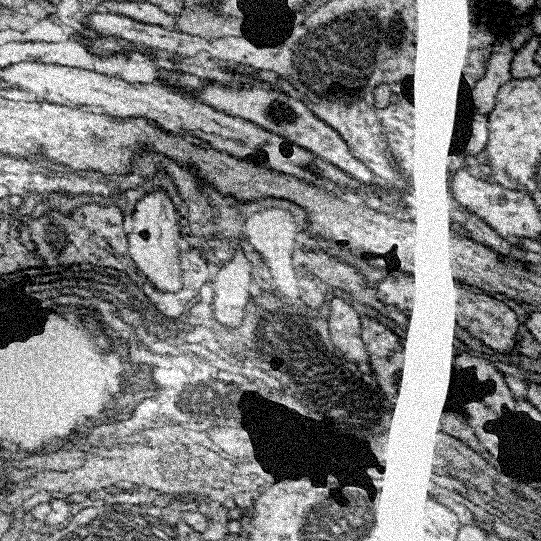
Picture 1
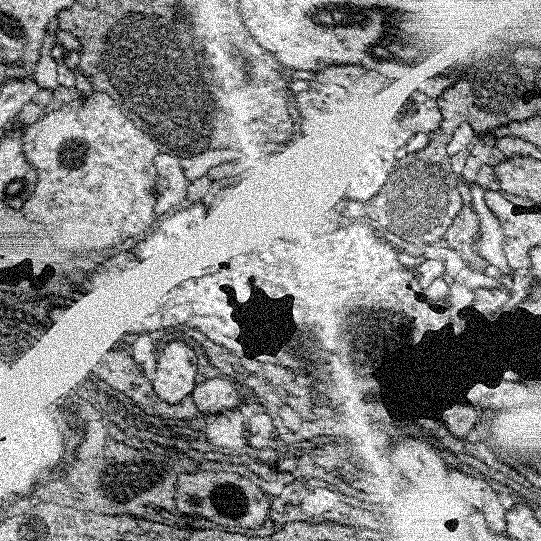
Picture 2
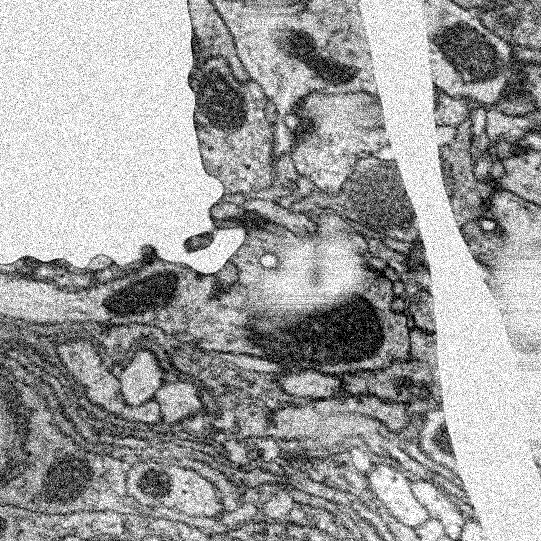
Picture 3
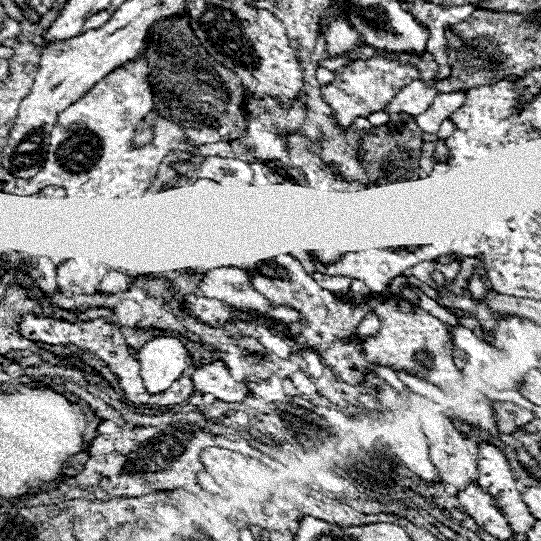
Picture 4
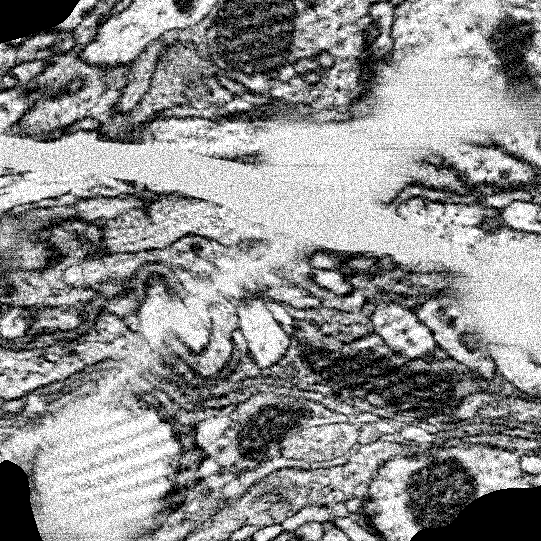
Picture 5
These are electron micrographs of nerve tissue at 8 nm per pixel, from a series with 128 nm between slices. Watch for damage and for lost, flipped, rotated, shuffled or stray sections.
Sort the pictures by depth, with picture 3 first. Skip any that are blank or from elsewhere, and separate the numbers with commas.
3, 2, 4, 5, 1

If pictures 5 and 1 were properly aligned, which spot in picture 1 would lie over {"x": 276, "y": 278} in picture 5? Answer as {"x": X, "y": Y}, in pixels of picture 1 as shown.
{"x": 261, "y": 268}

